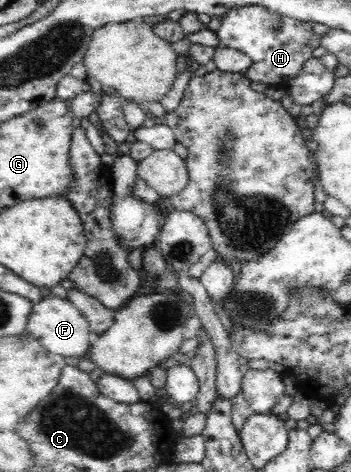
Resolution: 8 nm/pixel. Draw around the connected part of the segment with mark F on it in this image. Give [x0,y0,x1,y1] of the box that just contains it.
[26,294,94,357]

